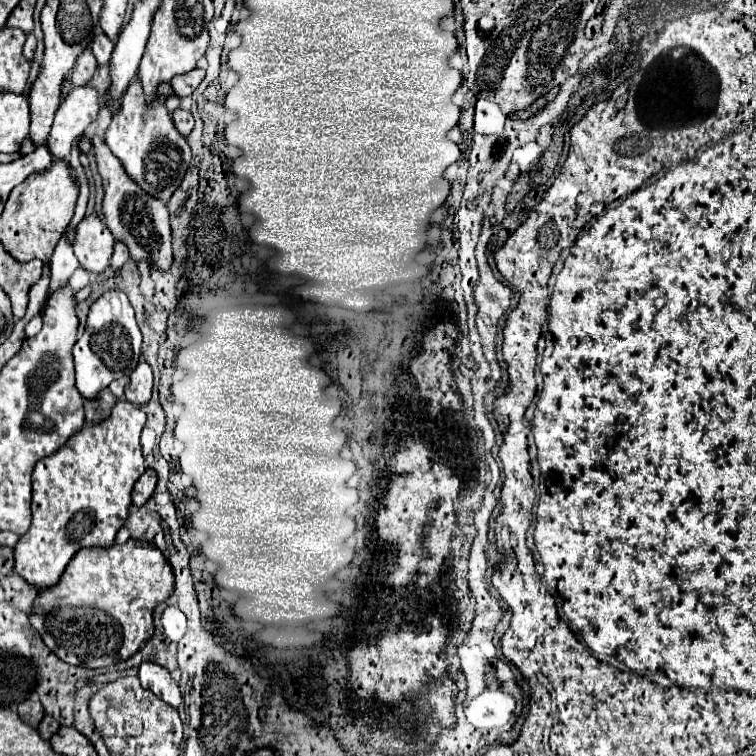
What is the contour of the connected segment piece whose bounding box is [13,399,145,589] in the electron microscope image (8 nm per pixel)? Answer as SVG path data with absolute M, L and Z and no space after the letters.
M119 401L111 409L111 415L95 425L85 425L53 455L41 459L33 471L33 523L29 531L15 545L15 571L23 575L37 589L55 585L71 557L83 547L109 547L115 541L115 533L123 527L135 479L145 471L139 435L145 425L145 411L129 401Z

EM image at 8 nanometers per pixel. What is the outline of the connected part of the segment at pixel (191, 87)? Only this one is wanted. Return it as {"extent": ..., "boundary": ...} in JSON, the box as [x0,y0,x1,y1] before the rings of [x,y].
{"extent":[171,69,205,97],"boundary":[[[193,69],[189,73],[175,75],[171,79],[171,87],[173,87],[175,95],[187,97],[187,95],[191,95],[197,89],[197,85],[203,81],[203,77],[205,77],[205,69]]]}

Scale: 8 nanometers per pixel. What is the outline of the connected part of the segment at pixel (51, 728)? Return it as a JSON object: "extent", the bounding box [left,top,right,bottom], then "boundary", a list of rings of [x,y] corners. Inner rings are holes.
{"extent":[37,715,59,739],"boundary":[[[45,715],[43,721],[41,721],[39,727],[37,727],[37,731],[39,731],[39,735],[41,735],[43,739],[51,739],[51,735],[53,735],[57,729],[59,729],[59,723],[57,723],[51,715]]]}

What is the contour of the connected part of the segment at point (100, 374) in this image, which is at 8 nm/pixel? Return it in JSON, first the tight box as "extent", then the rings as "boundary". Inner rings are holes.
{"extent":[73,289,141,399],"boundary":[[[107,289],[93,305],[89,307],[85,333],[73,345],[75,361],[75,379],[77,389],[85,399],[95,399],[101,389],[105,389],[113,379],[125,375],[127,369],[135,369],[141,357],[141,331],[135,323],[135,311],[127,295],[119,289]],[[113,327],[121,327],[123,333],[119,339],[111,339]]]}

